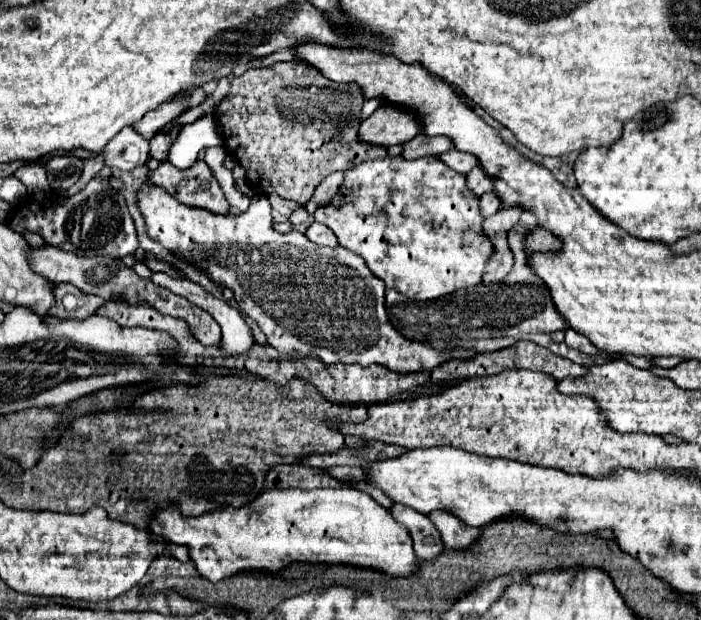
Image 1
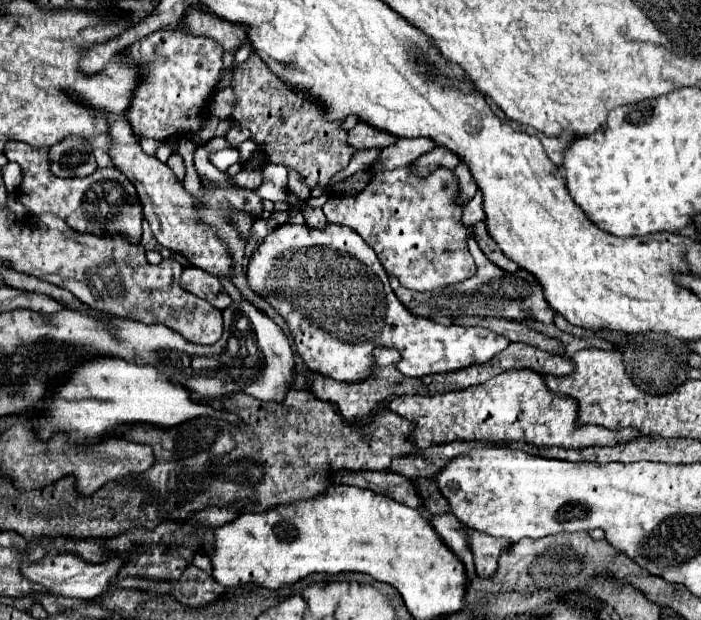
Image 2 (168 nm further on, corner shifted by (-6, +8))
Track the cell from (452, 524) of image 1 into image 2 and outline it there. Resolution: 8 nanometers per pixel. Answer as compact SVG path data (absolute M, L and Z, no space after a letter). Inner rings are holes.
M464 527L464 533L468 539L468 547L472 549L472 555L474 555L476 573L482 577L494 575L498 557L506 549L506 545L510 545L510 541L496 539L486 533L478 533L476 529L470 529L470 527Z

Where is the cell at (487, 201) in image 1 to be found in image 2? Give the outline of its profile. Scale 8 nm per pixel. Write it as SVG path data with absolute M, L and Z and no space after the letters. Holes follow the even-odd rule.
M478 191L476 195L474 195L474 199L468 203L468 209L464 211L466 215L464 215L464 221L472 221L472 223L478 223L478 221L482 221L484 219L484 207L482 207L482 201L484 201L484 197L482 197L482 191Z

